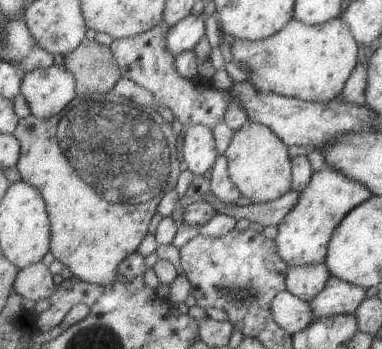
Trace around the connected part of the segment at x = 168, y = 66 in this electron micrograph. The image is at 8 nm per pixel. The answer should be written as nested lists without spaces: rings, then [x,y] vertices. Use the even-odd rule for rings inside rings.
[[[165,21],[145,33],[113,39],[111,49],[120,63],[123,78],[136,81],[146,87],[158,101],[158,105],[171,109],[173,115],[179,119],[186,130],[193,125],[208,125],[211,129],[225,121],[227,107],[233,99],[231,92],[216,90],[211,82],[202,83],[206,88],[200,90],[197,81],[189,80],[176,69],[176,57],[168,50],[168,33],[172,27]]]

